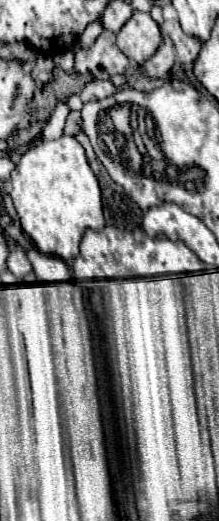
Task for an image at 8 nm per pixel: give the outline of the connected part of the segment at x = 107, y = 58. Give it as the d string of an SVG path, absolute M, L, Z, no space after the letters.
M102 31L102 35L88 49L76 53L74 71L92 73L96 79L110 79L116 73L124 73L130 67L130 59L116 47L112 31Z

